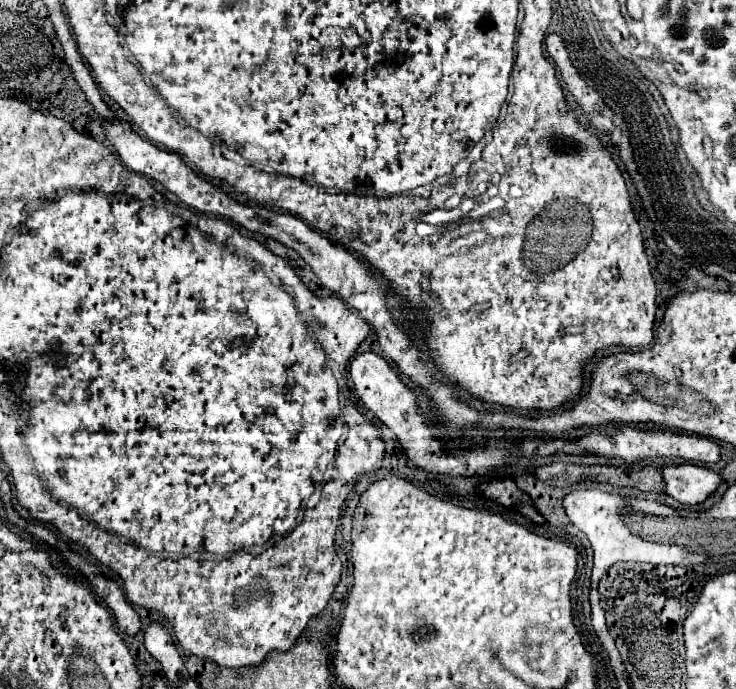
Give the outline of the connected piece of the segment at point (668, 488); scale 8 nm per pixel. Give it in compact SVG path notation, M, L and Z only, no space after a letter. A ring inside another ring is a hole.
M666 464L660 468L660 472L664 482L664 492L682 504L704 502L720 484L720 474L704 466Z

